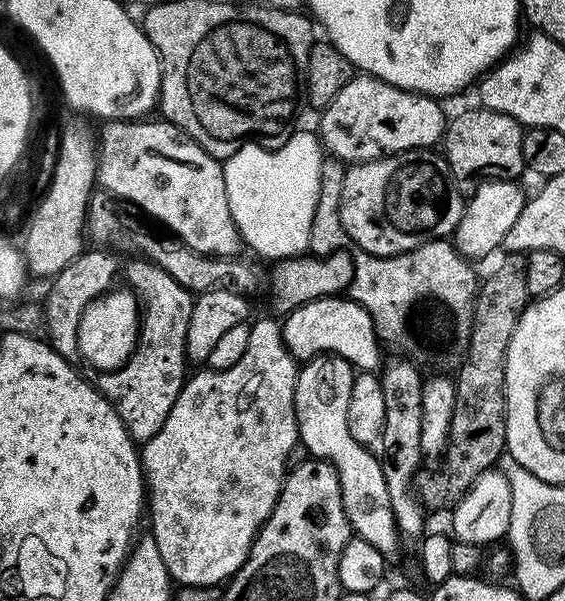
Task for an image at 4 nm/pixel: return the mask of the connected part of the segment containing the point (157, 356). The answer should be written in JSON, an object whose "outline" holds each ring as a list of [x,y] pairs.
{"outline":[[[141,258],[135,260],[126,264],[125,278],[141,305],[141,335],[137,337],[137,347],[120,368],[94,373],[91,381],[94,388],[116,408],[119,420],[123,420],[134,442],[144,444],[159,432],[159,428],[163,428],[167,412],[175,408],[175,400],[185,387],[185,337],[194,295],[153,262]]]}

